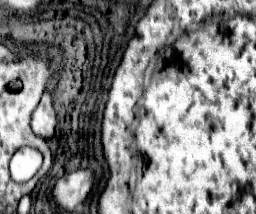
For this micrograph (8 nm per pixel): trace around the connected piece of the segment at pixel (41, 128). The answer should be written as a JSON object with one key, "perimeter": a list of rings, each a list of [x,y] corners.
{"perimeter":[[[44,92],[42,100],[36,108],[36,112],[32,114],[32,122],[30,122],[34,134],[42,136],[42,138],[52,138],[54,136],[54,128],[56,128],[56,112],[52,108],[52,94]]]}

